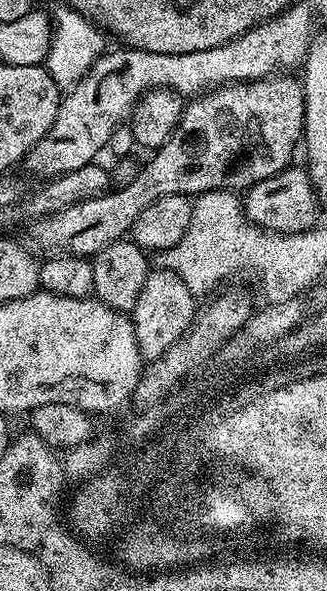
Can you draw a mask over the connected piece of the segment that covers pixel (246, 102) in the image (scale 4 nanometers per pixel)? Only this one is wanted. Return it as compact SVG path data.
M277 74L275 76L268 76L265 80L245 80L242 84L225 84L223 88L214 88L211 92L203 93L195 98L189 99L184 105L184 111L181 114L180 121L177 128L173 130L172 136L160 148L155 149L151 153L152 156L148 160L148 165L129 182L125 188L119 186L113 187L111 190L104 193L102 196L95 196L89 200L78 202L69 208L63 208L44 216L40 220L35 221L31 225L32 240L38 247L44 251L48 256L83 256L85 258L95 257L96 253L103 250L107 244L114 243L115 240L125 239L131 233L134 222L138 218L138 214L142 214L142 210L146 210L146 206L150 206L154 202L158 202L167 196L186 196L195 198L201 196L204 192L218 192L221 190L247 190L253 184L257 184L260 180L270 178L274 174L283 172L285 168L293 163L292 151L297 151L298 145L302 140L302 133L304 131L304 85L299 79L291 80L291 75Z

